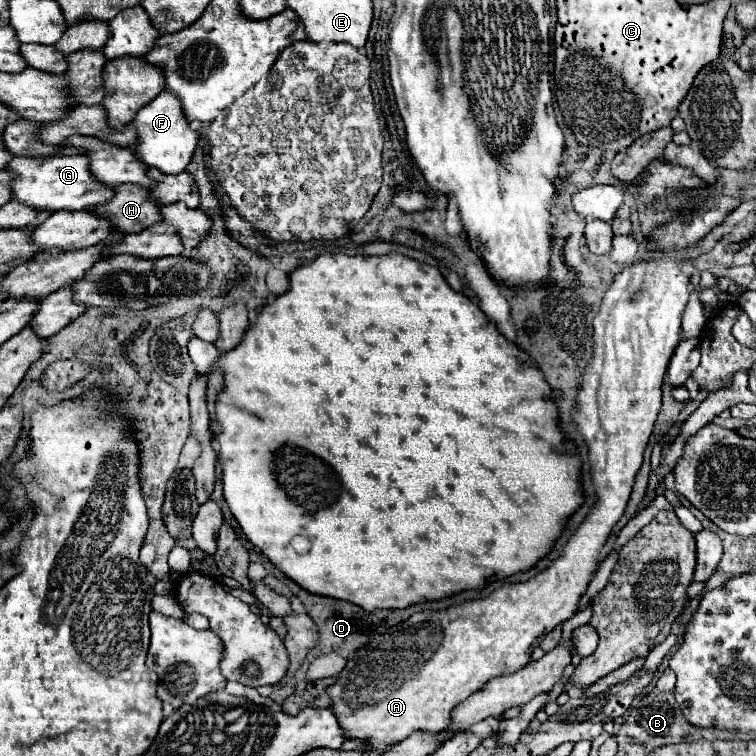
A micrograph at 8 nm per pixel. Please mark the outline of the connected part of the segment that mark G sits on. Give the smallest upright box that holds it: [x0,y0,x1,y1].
[7,155,115,209]

